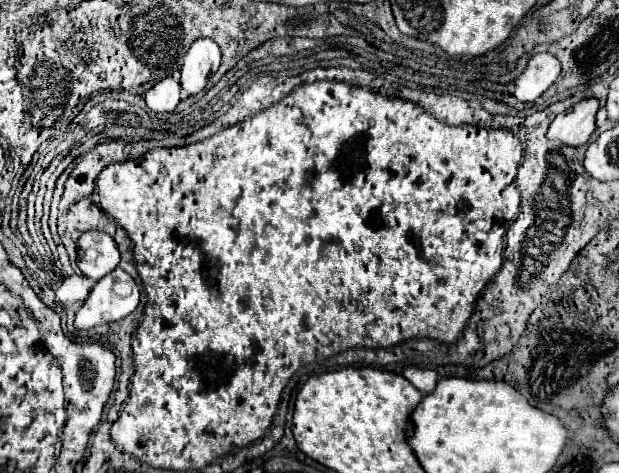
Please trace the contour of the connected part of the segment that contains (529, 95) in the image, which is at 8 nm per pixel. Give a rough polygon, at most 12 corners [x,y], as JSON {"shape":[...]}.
{"shape":[[537,53],[515,81],[513,95],[535,103],[559,77],[551,53]]}

